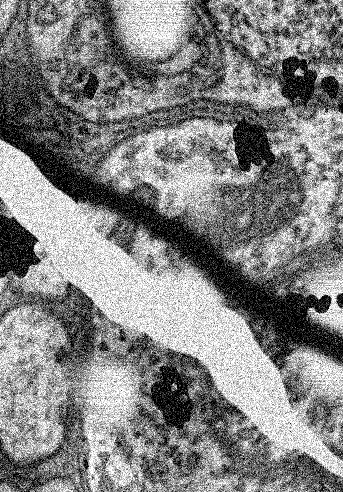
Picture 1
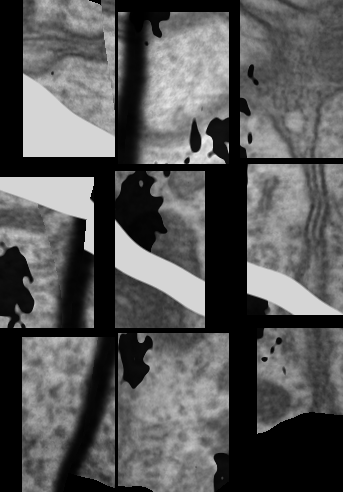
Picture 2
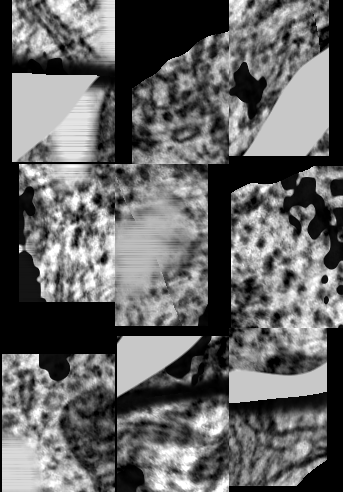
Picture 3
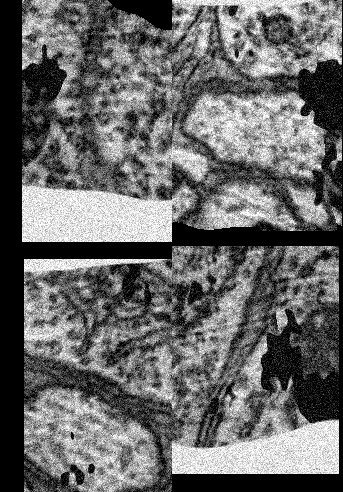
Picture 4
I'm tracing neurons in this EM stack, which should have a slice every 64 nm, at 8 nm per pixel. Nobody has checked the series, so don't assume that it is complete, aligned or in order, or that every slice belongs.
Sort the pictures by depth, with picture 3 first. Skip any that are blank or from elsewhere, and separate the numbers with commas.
3, 2, 4, 1

